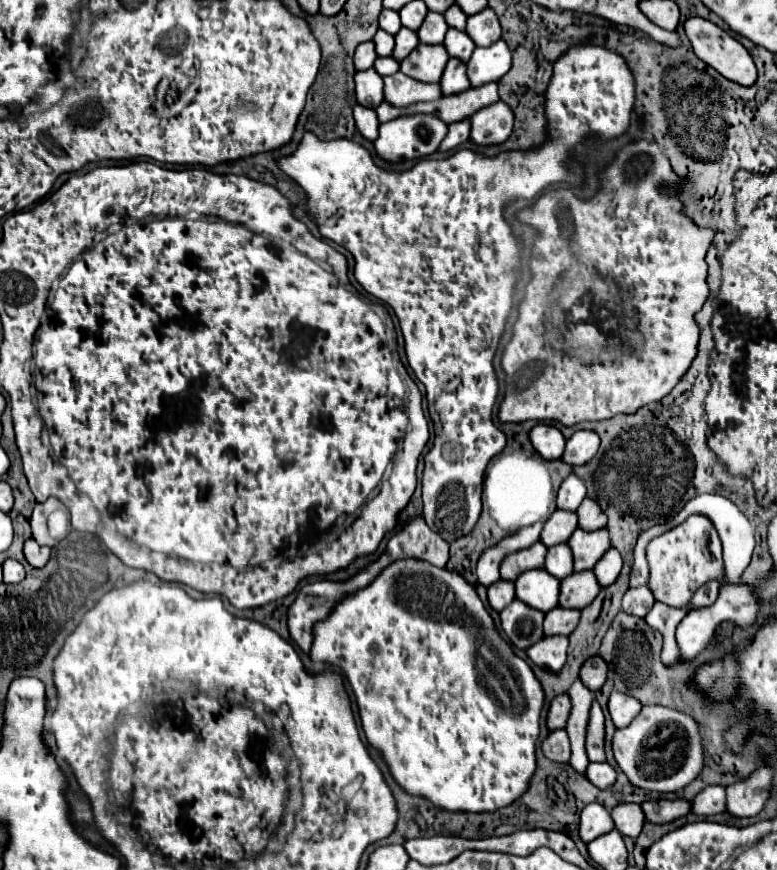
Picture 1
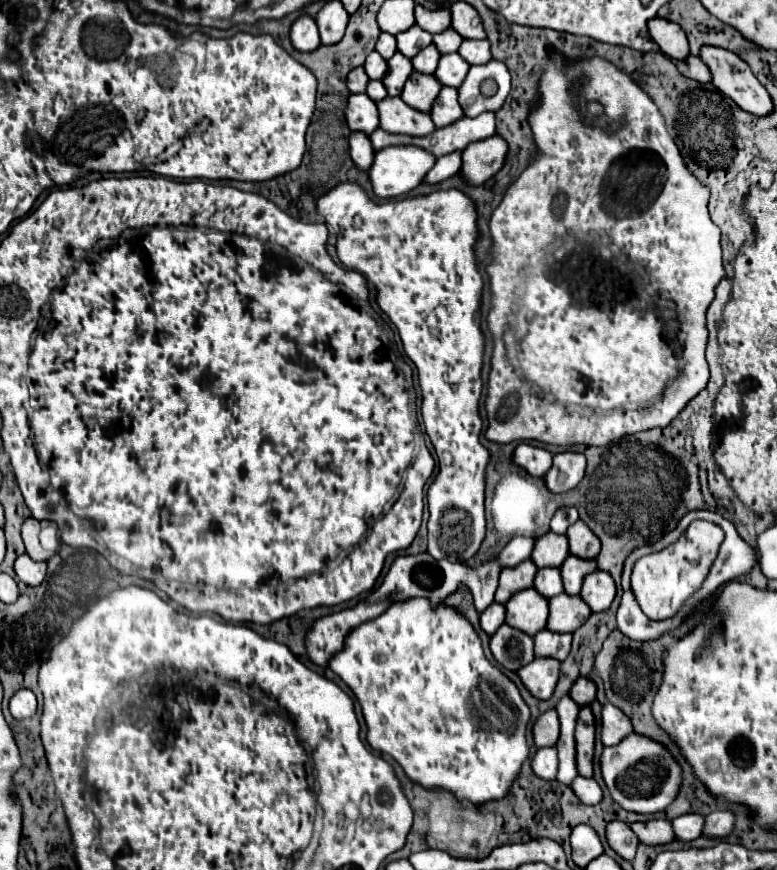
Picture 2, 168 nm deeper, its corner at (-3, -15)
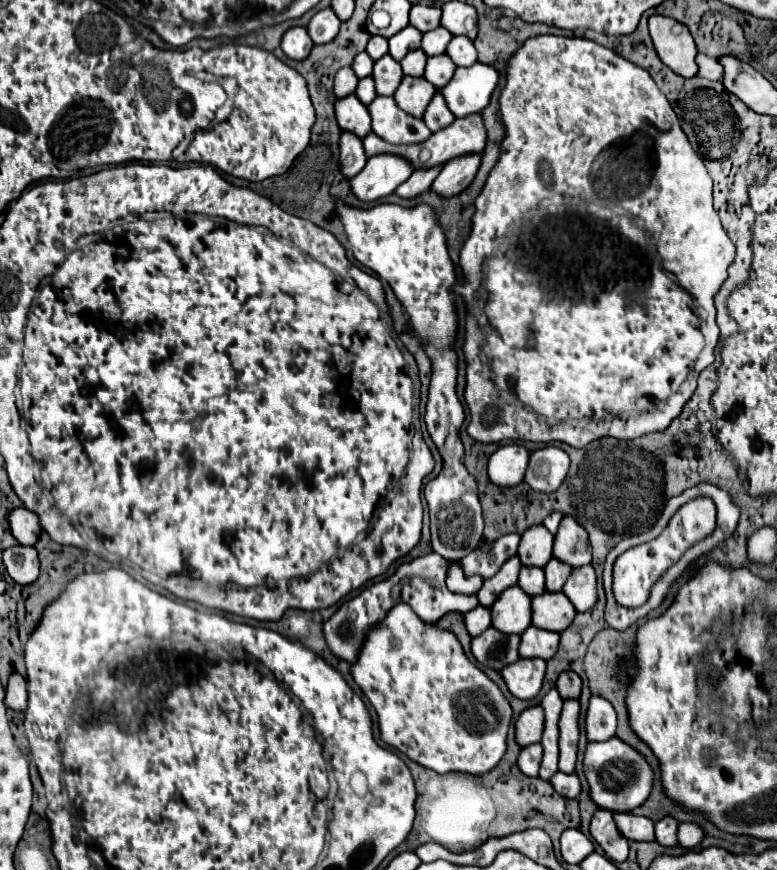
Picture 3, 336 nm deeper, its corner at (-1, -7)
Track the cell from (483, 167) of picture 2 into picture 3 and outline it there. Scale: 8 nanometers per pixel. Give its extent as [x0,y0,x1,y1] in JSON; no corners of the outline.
[430,156,480,196]

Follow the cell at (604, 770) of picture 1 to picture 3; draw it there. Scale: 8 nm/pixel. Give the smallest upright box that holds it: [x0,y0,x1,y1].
[550,772,580,798]

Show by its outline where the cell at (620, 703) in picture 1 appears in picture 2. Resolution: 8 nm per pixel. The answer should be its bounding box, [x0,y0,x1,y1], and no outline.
[602,704,634,746]

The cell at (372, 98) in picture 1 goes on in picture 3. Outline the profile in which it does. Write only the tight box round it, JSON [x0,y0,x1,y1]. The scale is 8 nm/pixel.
[336,94,370,138]

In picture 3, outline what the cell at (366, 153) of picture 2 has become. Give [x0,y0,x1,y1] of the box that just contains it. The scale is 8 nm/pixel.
[340,132,366,178]

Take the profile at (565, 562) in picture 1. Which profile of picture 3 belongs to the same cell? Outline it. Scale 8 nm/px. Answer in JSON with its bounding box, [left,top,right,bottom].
[518,568,544,598]

